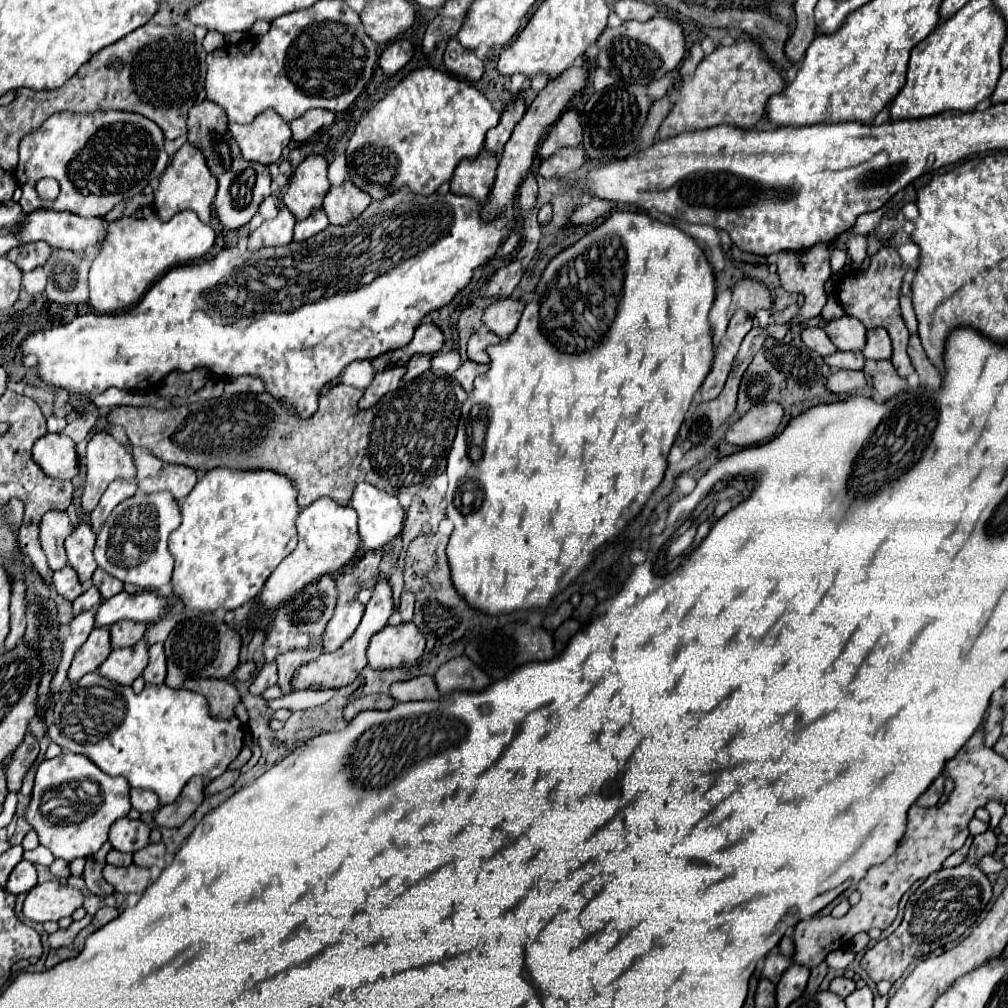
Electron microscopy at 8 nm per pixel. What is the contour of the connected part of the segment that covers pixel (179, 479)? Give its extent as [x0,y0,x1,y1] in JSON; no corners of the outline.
[139,465,197,503]

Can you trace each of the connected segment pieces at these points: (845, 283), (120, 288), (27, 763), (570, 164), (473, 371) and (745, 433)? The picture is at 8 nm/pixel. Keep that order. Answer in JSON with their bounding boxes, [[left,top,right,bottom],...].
[[837,247,915,377],[89,207,215,313],[5,735,39,793],[539,147,585,179],[453,359,479,393],[725,403,783,449]]

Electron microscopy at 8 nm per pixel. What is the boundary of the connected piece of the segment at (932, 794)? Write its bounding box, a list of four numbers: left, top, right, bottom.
[917,775,945,807]

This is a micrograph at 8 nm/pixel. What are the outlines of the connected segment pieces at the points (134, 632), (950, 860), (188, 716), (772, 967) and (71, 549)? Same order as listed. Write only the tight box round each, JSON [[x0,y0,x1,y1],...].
[[111,621,145,647],[943,837,973,867],[47,671,245,805],[763,951,791,983],[65,523,97,585]]

